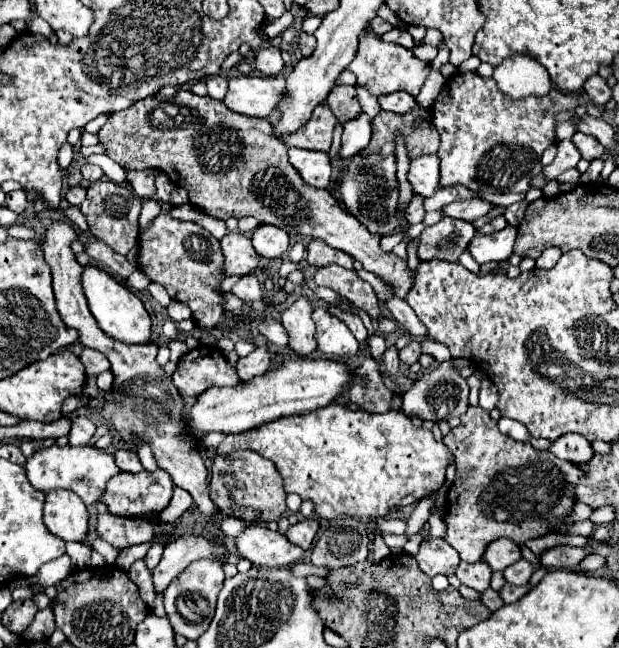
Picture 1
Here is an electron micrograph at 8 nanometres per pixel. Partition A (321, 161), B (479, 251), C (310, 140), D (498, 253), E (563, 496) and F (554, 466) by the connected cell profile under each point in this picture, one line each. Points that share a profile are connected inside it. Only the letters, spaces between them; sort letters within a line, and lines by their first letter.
A
B D
C
E F

